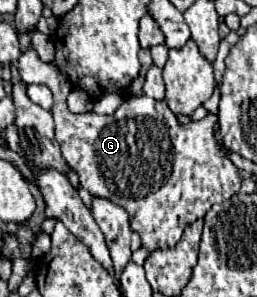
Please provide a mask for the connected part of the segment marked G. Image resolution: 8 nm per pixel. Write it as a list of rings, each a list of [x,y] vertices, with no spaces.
[[[33,48],[21,54],[19,74],[25,84],[45,84],[53,92],[51,114],[55,118],[55,138],[61,144],[63,158],[69,164],[75,164],[81,186],[87,188],[91,196],[107,198],[129,212],[131,230],[141,236],[143,248],[147,248],[149,252],[157,248],[173,248],[179,242],[187,224],[203,218],[213,204],[221,204],[223,200],[229,200],[233,194],[239,192],[239,170],[233,166],[233,162],[225,158],[213,138],[213,126],[217,124],[215,114],[207,114],[199,122],[179,124],[165,100],[153,100],[143,94],[129,96],[109,116],[101,116],[95,112],[71,114],[67,108],[67,76],[63,76],[63,72],[59,72],[59,68],[55,68],[53,64],[41,62]]]

